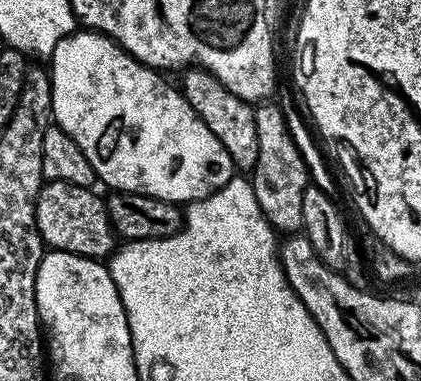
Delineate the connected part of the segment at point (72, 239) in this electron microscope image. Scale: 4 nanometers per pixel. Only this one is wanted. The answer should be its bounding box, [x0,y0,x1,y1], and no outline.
[34,179,116,260]

